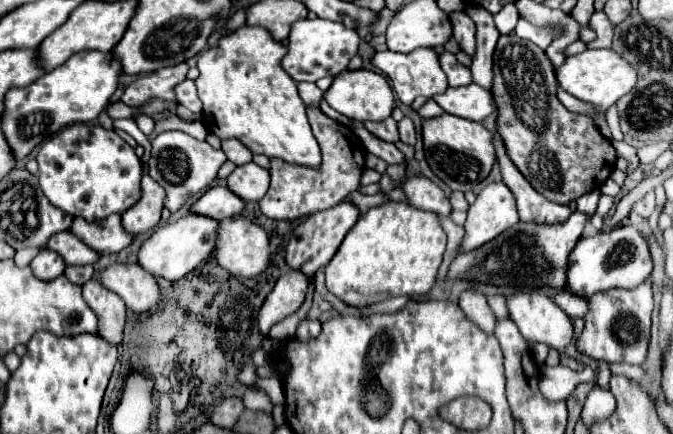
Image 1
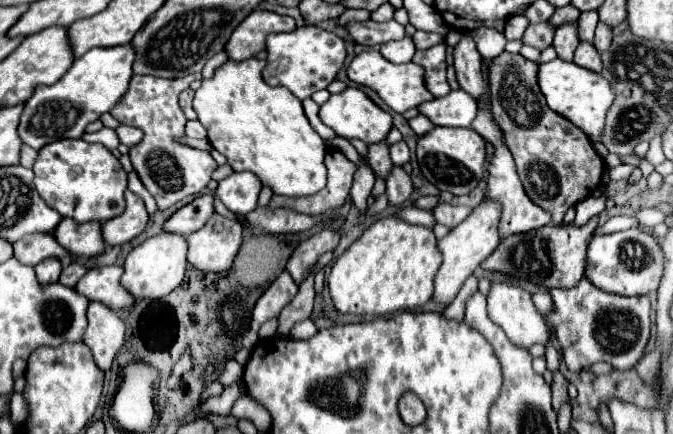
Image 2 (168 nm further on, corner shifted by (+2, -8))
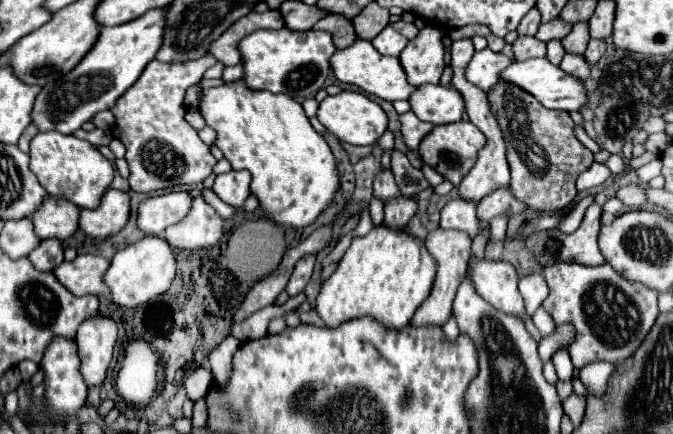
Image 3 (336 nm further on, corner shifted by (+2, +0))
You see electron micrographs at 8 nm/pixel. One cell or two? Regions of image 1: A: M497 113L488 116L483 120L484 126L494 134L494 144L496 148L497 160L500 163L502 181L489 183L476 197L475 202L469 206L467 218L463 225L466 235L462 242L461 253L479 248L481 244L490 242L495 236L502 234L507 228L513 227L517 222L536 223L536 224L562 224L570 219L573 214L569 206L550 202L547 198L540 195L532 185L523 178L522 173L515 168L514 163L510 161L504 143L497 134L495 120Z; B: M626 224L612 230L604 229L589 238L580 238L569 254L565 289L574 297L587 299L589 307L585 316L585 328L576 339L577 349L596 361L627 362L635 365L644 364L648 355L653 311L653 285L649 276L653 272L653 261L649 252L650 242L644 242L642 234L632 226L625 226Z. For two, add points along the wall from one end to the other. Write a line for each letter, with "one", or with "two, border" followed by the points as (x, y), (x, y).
A: two, border (502, 180), (514, 197), (517, 214), (521, 221)
B: two, border (648, 279), (646, 278), (634, 287), (606, 289), (586, 298)

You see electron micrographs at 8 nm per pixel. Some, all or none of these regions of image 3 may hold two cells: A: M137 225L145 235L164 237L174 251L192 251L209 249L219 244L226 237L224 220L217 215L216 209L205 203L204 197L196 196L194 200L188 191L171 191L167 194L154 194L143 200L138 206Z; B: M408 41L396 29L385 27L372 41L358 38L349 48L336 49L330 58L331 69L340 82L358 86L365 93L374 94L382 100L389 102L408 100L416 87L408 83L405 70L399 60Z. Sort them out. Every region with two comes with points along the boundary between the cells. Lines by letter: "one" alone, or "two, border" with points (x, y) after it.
A: two, border (193, 200), (187, 213), (181, 220), (170, 225), (163, 232), (163, 236)
B: two, border (372, 41), (371, 43), (382, 53), (398, 57)

